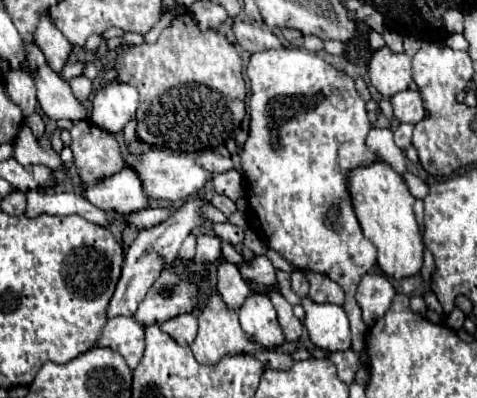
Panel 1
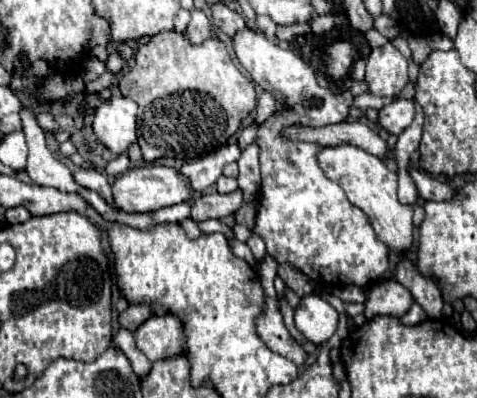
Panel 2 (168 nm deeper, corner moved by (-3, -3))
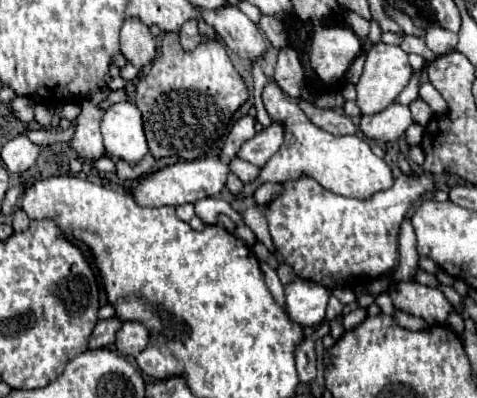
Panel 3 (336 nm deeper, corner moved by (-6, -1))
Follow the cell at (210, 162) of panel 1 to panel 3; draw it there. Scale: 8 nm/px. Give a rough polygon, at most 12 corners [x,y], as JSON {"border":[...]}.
{"border":[[238,160],[230,162],[230,168],[244,184],[254,182],[260,168]]}

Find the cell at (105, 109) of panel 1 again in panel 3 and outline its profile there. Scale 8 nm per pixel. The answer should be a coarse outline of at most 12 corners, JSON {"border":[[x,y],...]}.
{"border":[[134,102],[112,104],[102,118],[104,148],[138,164],[148,154]]}

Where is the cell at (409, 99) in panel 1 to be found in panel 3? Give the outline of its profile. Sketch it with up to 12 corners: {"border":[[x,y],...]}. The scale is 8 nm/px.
{"border":[[396,102],[362,116],[358,128],[374,142],[394,142],[412,120]]}

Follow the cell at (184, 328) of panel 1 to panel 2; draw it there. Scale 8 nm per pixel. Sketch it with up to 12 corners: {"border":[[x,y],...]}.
{"border":[[173,314],[153,316],[135,330],[149,360],[181,354],[183,324]]}

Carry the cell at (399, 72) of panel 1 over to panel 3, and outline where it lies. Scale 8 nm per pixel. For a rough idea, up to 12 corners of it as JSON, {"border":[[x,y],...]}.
{"border":[[378,42],[356,84],[360,112],[390,106],[412,76],[400,46]]}

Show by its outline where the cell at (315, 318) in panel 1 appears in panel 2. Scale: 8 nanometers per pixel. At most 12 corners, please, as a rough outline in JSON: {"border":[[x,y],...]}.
{"border":[[315,294],[303,296],[295,326],[317,346],[337,330],[339,312]]}

